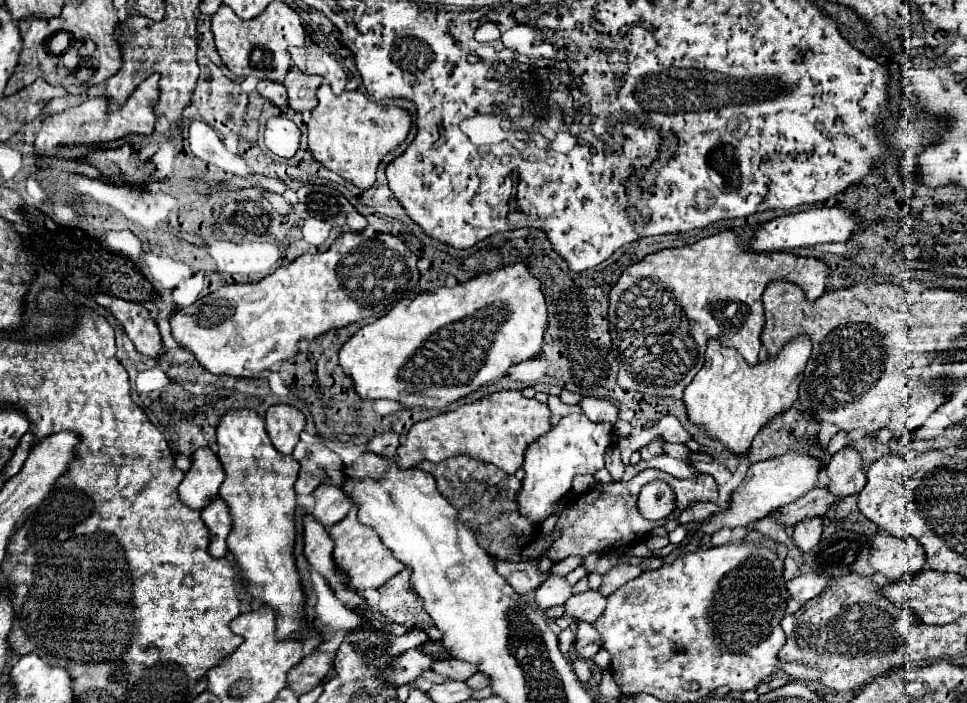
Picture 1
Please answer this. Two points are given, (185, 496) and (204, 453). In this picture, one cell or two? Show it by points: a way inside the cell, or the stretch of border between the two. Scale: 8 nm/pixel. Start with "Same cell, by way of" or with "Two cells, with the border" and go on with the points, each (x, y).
Same cell, by way of (189, 491), (202, 478)

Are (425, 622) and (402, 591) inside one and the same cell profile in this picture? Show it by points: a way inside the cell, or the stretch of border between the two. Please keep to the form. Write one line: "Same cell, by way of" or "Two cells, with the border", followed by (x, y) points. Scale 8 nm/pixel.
Same cell, by way of (412, 606)

